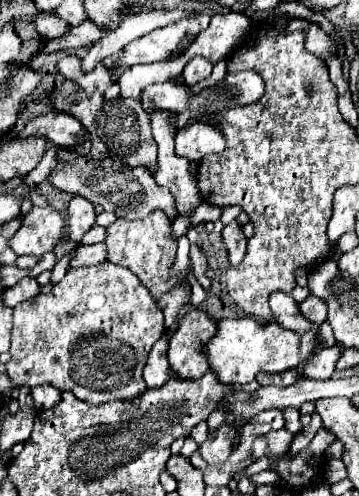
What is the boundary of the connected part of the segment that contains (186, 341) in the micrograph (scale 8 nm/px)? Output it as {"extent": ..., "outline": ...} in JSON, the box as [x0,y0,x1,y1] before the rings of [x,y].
{"extent":[169,308,217,378],"outline":[[[191,308],[181,318],[179,330],[171,336],[169,342],[169,364],[179,374],[179,378],[201,378],[209,370],[205,358],[201,358],[201,342],[207,342],[217,330],[217,322],[203,310]]]}

